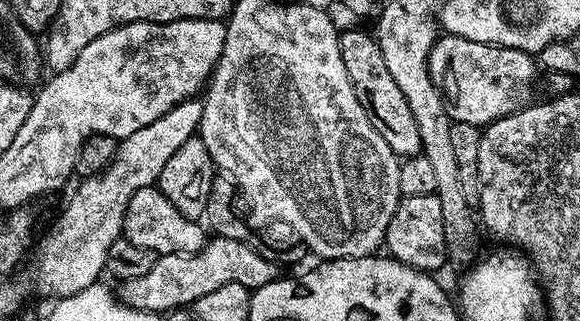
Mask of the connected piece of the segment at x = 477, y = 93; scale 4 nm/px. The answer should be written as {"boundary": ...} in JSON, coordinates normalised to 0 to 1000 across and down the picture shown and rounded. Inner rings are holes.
{"boundary":[[[762,109],[750,125],[738,209],[748,262],[762,280],[778,380],[836,396],[855,371],[909,336],[922,312],[921,249],[928,240],[929,206],[924,190],[921,206],[921,190],[916,168],[895,153]]]}

